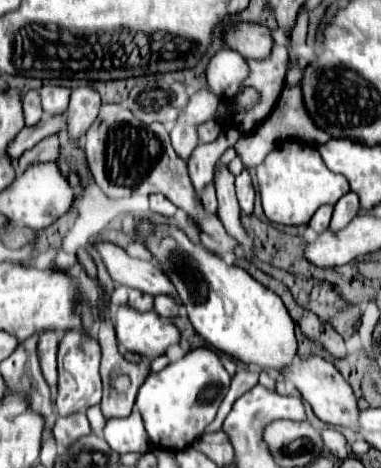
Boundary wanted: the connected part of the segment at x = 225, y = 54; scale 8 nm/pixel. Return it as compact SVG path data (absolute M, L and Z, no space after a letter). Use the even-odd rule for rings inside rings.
M220 50L208 64L206 76L214 94L236 94L248 78L248 62L236 50Z

